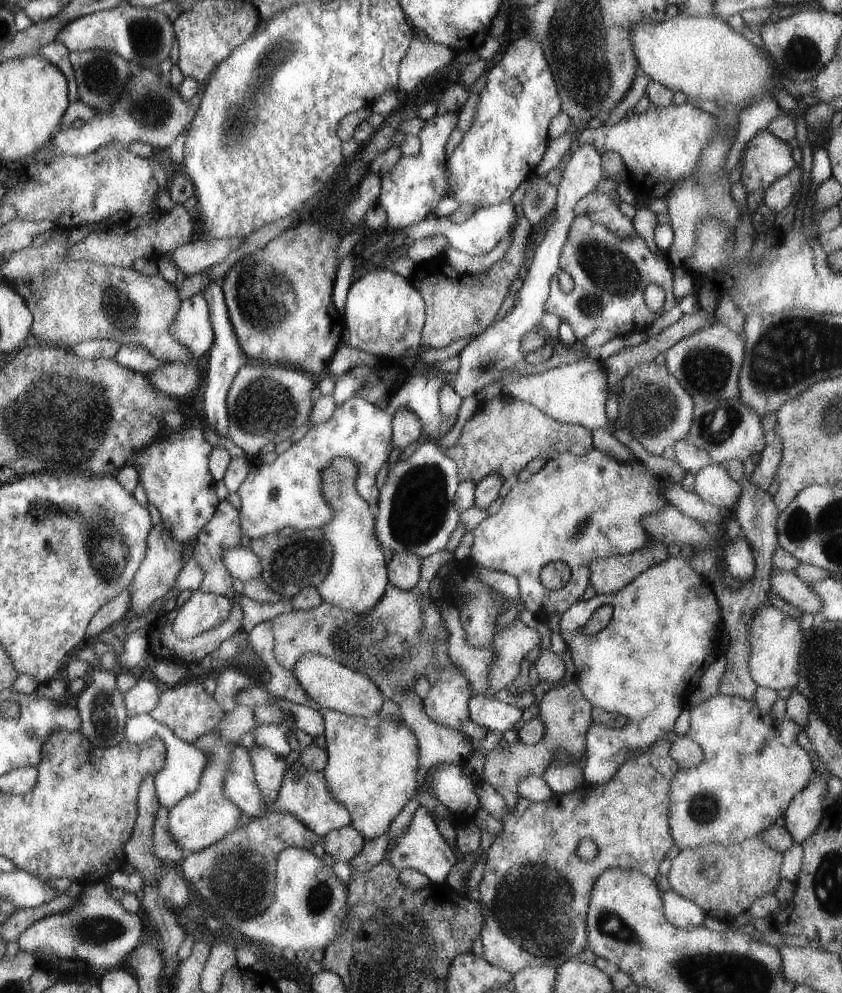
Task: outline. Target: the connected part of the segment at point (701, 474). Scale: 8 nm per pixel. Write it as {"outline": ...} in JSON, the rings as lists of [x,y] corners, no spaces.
{"outline":[[[714,462],[695,473],[694,492],[720,510],[734,508],[741,495],[741,486],[719,464]]]}

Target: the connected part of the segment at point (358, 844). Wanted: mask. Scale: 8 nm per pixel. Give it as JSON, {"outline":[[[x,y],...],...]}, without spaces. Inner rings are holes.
{"outline":[[[350,824],[323,836],[322,846],[337,861],[348,862],[362,850],[364,843],[365,838]]]}

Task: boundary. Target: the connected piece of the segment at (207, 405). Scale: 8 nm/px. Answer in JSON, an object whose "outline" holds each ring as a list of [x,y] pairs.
{"outline":[[[218,275],[209,276],[211,282],[202,292],[210,307],[210,320],[215,334],[212,348],[208,351],[207,356],[208,372],[206,372],[206,388],[204,388],[204,394],[202,394],[202,402],[204,402],[204,418],[209,428],[215,431],[218,436],[226,437],[229,427],[227,421],[227,392],[236,376],[237,370],[245,364],[246,354],[244,354],[241,346],[237,343],[236,335],[228,316],[220,277]]]}

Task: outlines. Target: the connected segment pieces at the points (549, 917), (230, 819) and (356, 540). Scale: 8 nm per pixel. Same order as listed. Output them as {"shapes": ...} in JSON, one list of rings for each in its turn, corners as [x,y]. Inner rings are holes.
{"shapes":[[[[667,739],[657,741],[648,751],[633,755],[627,760],[606,784],[599,784],[593,787],[584,782],[574,792],[569,792],[565,795],[554,795],[548,802],[534,802],[522,797],[519,797],[514,807],[510,808],[505,804],[505,798],[494,788],[490,783],[482,778],[478,781],[476,787],[476,794],[479,800],[479,806],[486,810],[490,816],[500,820],[502,823],[504,834],[496,836],[494,843],[488,848],[486,856],[488,861],[485,867],[485,873],[482,881],[480,882],[480,902],[483,906],[484,926],[480,933],[480,942],[484,946],[484,954],[482,956],[492,965],[499,969],[509,972],[514,976],[517,972],[526,967],[559,967],[564,964],[568,959],[576,958],[579,952],[585,949],[588,942],[586,932],[586,911],[591,897],[591,890],[596,879],[608,868],[623,868],[640,871],[654,879],[658,873],[658,866],[664,855],[673,845],[671,838],[670,825],[669,825],[669,808],[671,807],[671,778],[678,772],[678,763],[671,757],[669,753],[670,744]],[[582,838],[592,838],[598,845],[600,853],[592,862],[584,862],[578,854],[576,848]]],[[[214,731],[203,734],[193,744],[209,757],[208,763],[200,779],[199,787],[169,810],[167,822],[169,837],[172,837],[174,842],[177,842],[177,845],[185,850],[186,854],[198,852],[214,844],[234,830],[243,816],[242,809],[238,808],[223,793],[224,779],[228,774],[229,761],[236,745],[224,740]]],[[[348,457],[336,459],[323,470],[323,495],[335,515],[321,529],[333,550],[330,570],[316,587],[324,601],[356,614],[369,612],[388,586],[389,555],[381,547],[375,533],[373,508],[355,487],[356,465]]]]}

